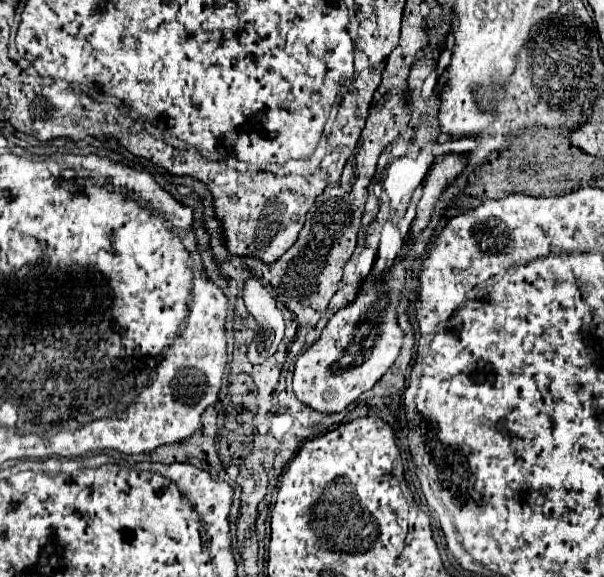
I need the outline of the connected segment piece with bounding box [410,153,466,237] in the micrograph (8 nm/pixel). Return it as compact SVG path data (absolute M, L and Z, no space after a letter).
M446 153L442 163L434 161L432 171L426 175L426 183L422 185L422 199L418 201L418 213L412 221L410 235L418 235L428 223L432 215L432 207L438 203L438 197L442 195L444 187L450 185L466 167L466 155L458 153Z

